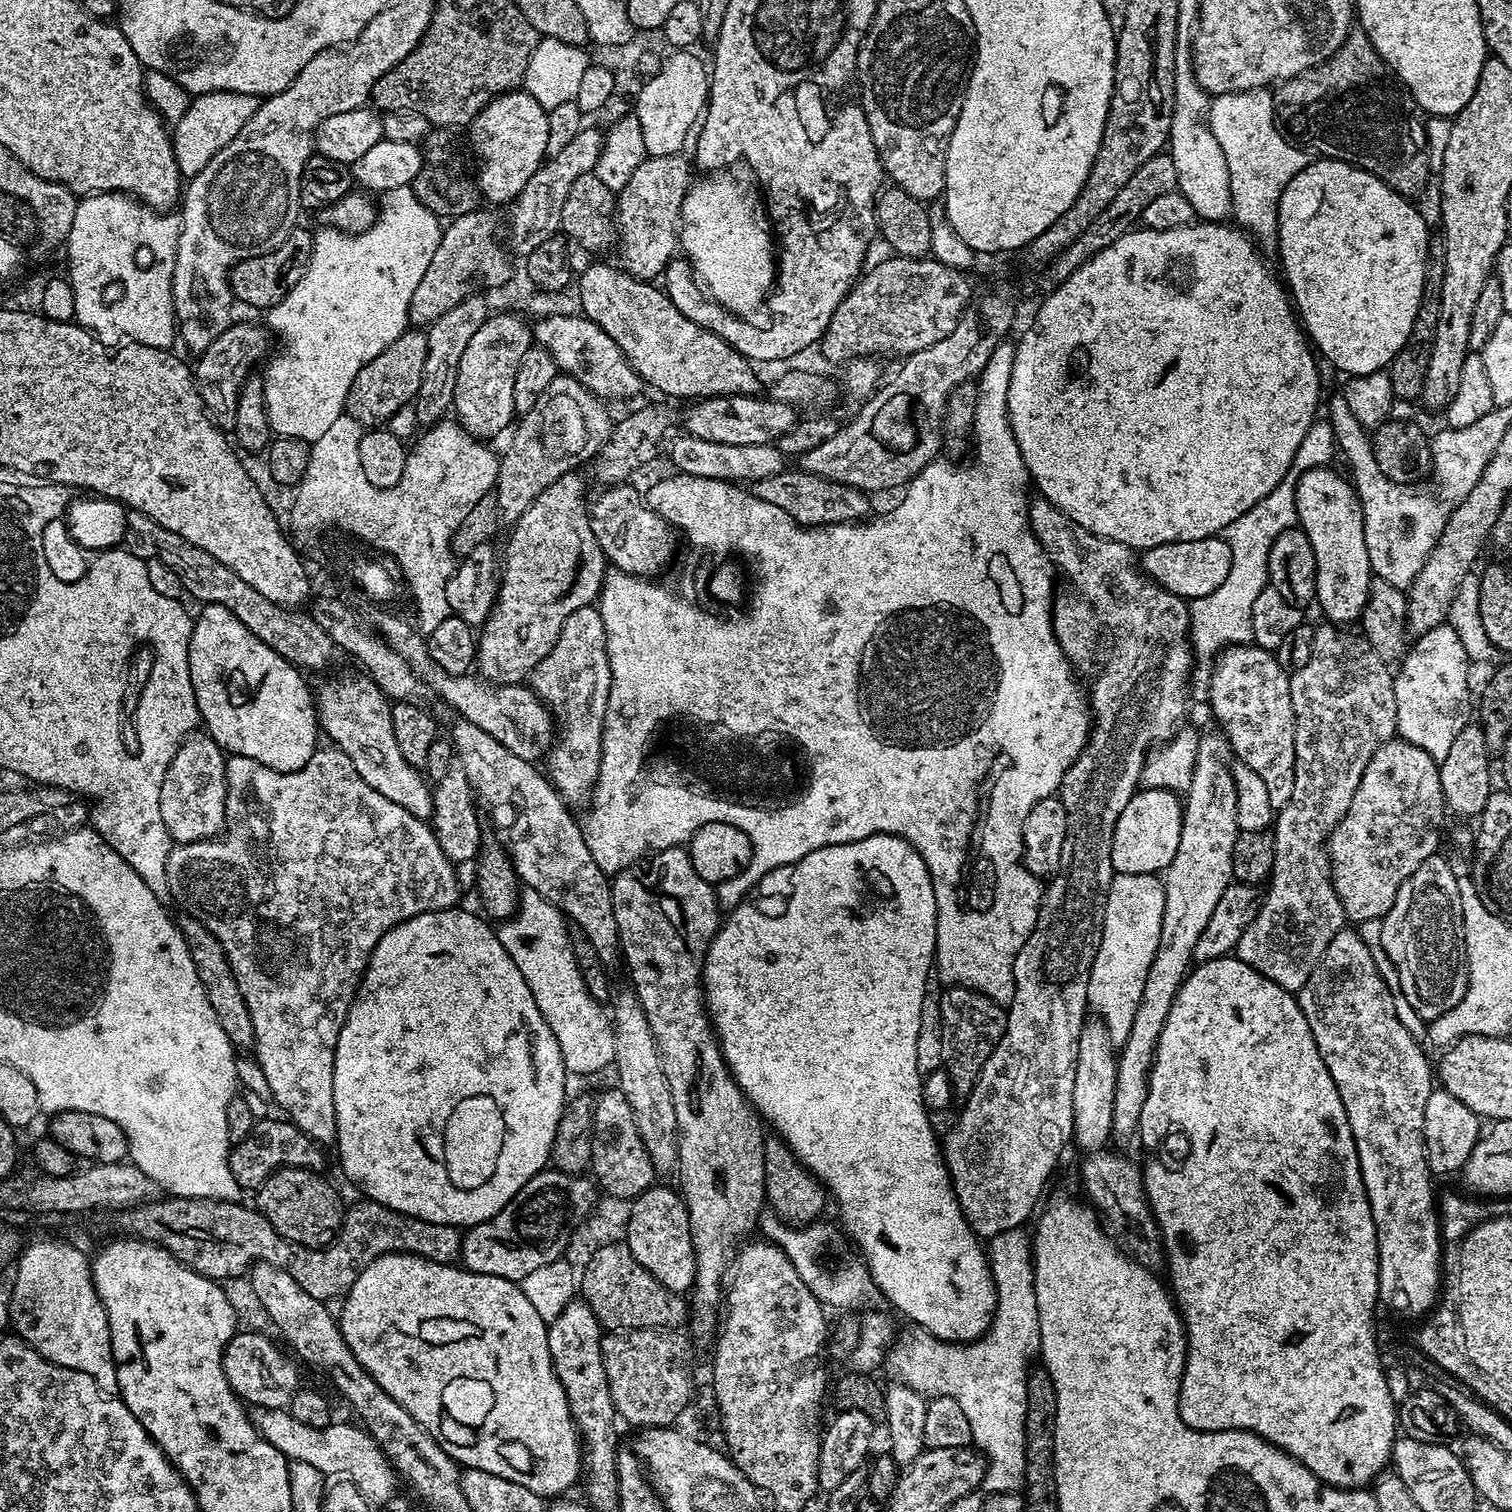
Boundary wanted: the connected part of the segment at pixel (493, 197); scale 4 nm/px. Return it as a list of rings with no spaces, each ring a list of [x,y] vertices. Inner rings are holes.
[[[513,89],[484,105],[468,126],[470,144],[478,160],[477,187],[488,203],[515,201],[547,157],[549,118],[547,109],[523,89]]]

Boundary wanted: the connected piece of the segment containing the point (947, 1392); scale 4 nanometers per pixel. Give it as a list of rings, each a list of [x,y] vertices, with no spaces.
[[[1015,1228],[991,1237],[986,1244],[988,1266],[992,1274],[992,1284],[996,1287],[996,1313],[992,1324],[984,1335],[967,1344],[954,1344],[950,1340],[939,1340],[931,1336],[924,1328],[908,1326],[904,1333],[892,1341],[883,1361],[888,1367],[891,1379],[898,1384],[910,1386],[910,1390],[919,1392],[925,1398],[945,1396],[954,1398],[962,1406],[962,1414],[970,1422],[972,1444],[982,1453],[986,1461],[983,1487],[989,1493],[1019,1493],[1024,1487],[1026,1474],[1026,1438],[1024,1437],[1024,1419],[1028,1401],[1028,1373],[1033,1367],[1032,1355],[1040,1351],[1040,1327],[1038,1326],[1038,1304],[1034,1298],[1034,1280],[1032,1274],[1032,1246],[1029,1233]]]

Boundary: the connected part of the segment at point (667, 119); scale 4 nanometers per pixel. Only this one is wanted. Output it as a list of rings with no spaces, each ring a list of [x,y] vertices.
[[[672,50],[667,53],[659,72],[643,81],[634,99],[634,114],[642,126],[648,156],[659,158],[683,153],[684,143],[689,143],[698,121],[703,117],[708,102],[710,72],[692,50]]]

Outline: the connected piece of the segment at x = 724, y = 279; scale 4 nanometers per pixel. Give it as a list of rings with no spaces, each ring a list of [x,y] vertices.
[[[708,176],[693,183],[684,193],[680,204],[678,244],[692,266],[693,273],[706,287],[711,299],[718,301],[728,312],[741,318],[754,316],[763,300],[773,289],[778,272],[778,256],[774,251],[774,236],[763,203],[740,183],[728,176]]]

